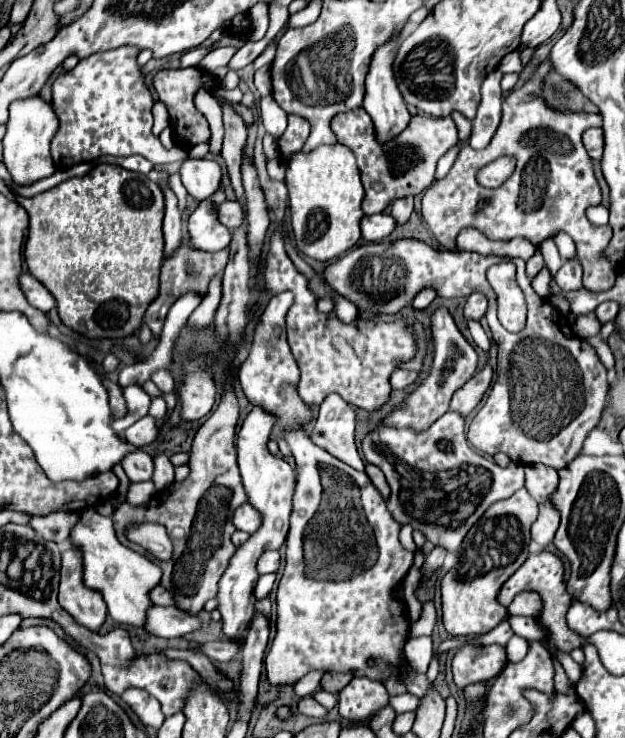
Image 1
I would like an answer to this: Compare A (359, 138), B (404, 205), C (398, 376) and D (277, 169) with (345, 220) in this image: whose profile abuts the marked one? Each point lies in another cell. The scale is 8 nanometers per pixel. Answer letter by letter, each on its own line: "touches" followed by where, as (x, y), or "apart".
A: touches (359, 173)
B: apart
C: apart
D: touches (285, 171)

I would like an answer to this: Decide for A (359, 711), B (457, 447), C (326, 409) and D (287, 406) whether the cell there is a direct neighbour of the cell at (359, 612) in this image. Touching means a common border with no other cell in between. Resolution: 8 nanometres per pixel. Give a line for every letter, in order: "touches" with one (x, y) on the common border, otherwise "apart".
A: touches (369, 678)
B: touches (391, 514)
C: touches (331, 453)
D: touches (294, 425)

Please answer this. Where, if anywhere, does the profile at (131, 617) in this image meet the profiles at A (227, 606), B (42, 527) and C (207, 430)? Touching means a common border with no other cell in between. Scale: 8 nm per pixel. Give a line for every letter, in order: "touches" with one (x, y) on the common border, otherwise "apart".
A: apart
B: touches (73, 527)
C: touches (121, 541)

